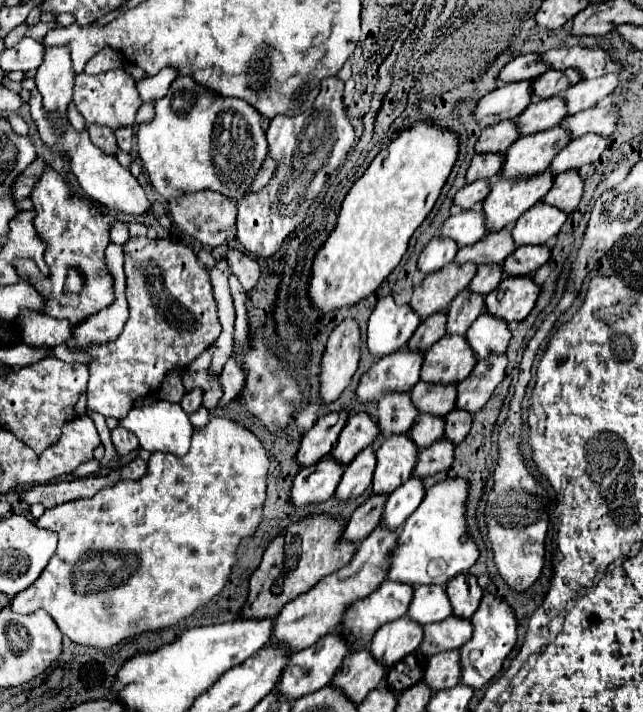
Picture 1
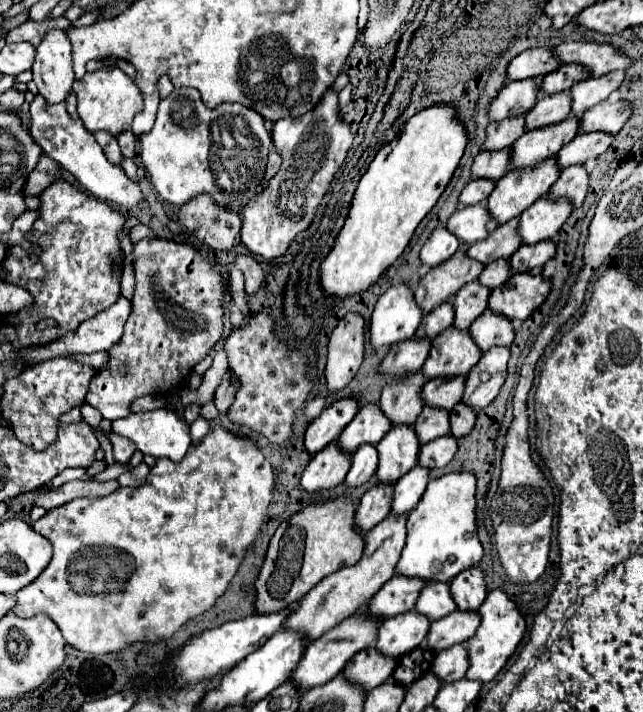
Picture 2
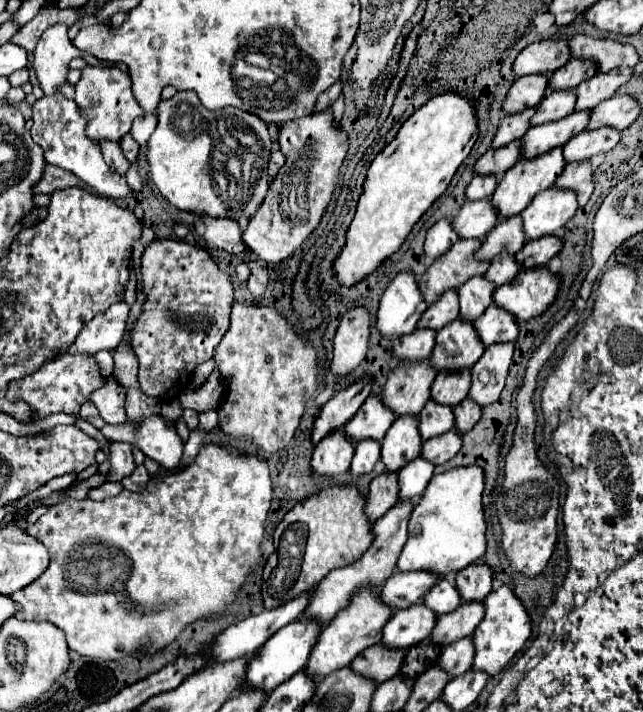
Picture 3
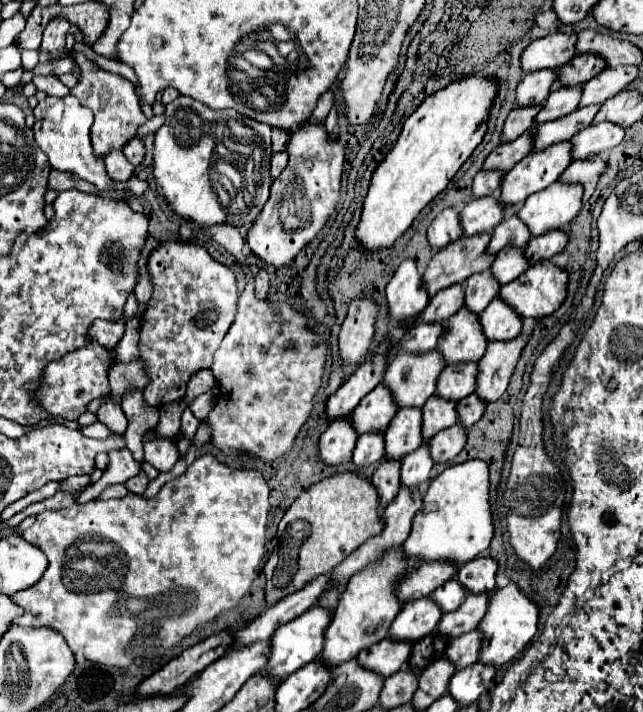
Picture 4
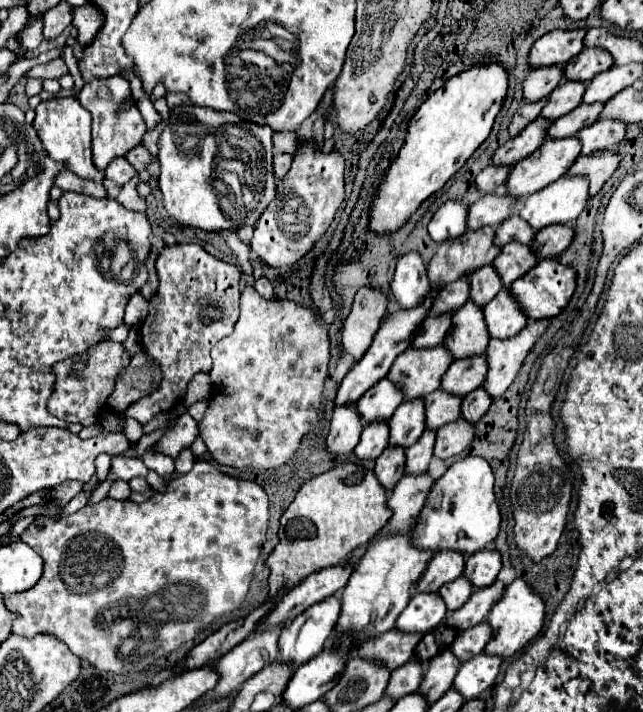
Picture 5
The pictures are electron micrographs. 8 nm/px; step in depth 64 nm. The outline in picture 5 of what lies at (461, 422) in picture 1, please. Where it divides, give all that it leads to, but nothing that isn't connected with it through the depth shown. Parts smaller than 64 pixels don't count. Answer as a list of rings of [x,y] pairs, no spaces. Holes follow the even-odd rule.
[[[480,386],[480,388],[472,390],[472,394],[464,396],[464,400],[462,400],[462,416],[468,422],[474,424],[474,422],[478,422],[486,414],[490,404],[492,404],[492,398],[484,390],[484,386]]]

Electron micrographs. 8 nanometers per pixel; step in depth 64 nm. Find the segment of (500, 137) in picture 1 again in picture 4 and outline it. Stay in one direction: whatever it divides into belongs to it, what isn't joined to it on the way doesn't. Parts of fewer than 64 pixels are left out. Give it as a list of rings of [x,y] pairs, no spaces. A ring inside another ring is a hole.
[[[534,104],[534,106],[524,106],[524,108],[514,108],[510,112],[510,116],[506,118],[504,124],[504,132],[502,132],[502,142],[510,142],[516,140],[526,128],[530,128],[534,124],[536,114],[540,112],[542,104]]]

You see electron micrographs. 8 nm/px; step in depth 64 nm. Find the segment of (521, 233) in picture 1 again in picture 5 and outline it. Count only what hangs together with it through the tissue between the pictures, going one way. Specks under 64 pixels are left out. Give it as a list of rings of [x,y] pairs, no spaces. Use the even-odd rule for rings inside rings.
[[[564,174],[524,202],[520,216],[538,232],[548,224],[574,224],[590,198],[588,178]]]

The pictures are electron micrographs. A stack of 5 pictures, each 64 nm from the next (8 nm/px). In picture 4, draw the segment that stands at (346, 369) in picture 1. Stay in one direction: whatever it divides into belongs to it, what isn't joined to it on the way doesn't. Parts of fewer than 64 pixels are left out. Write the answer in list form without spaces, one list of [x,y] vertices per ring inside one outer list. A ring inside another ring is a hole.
[[[356,298],[348,308],[348,316],[340,330],[340,354],[344,362],[362,362],[374,338],[374,322],[380,306],[370,298]]]

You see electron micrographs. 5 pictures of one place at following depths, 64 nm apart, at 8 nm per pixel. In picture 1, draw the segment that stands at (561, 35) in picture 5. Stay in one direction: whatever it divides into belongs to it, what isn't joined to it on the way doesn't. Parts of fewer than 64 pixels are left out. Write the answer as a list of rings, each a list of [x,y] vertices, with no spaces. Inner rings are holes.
[[[524,54],[504,66],[504,70],[500,72],[500,80],[502,82],[534,80],[534,78],[542,76],[546,70],[550,70],[550,66],[542,60],[540,54]]]

